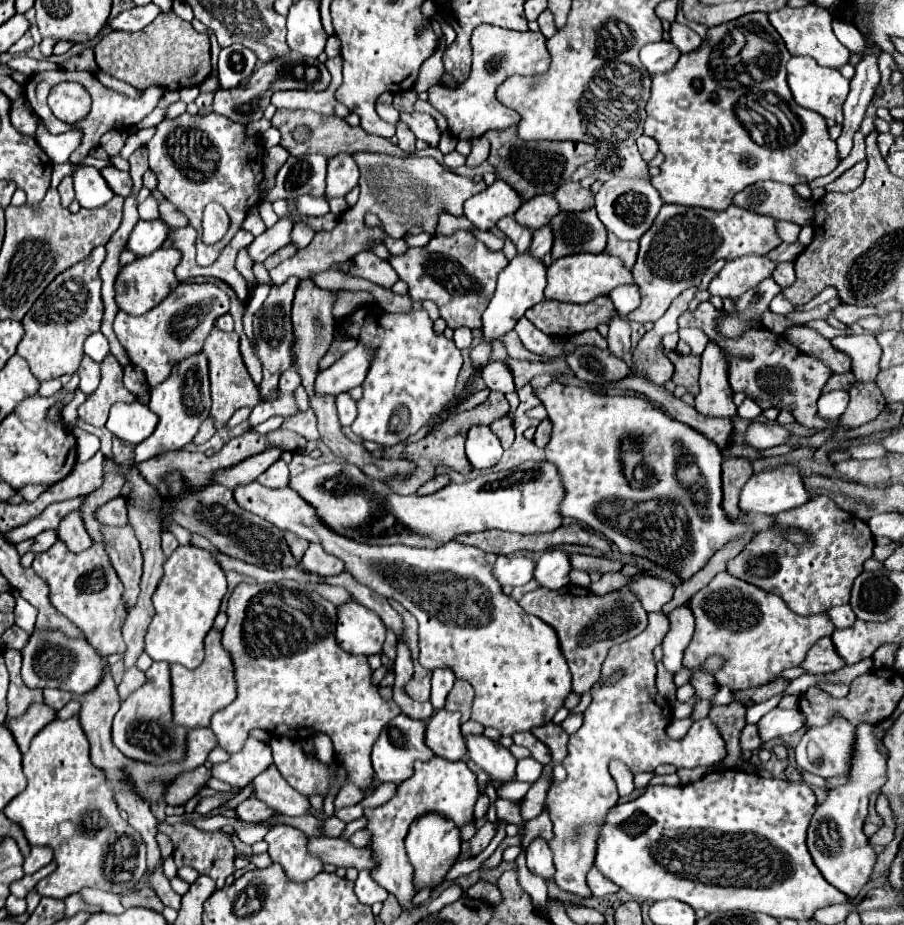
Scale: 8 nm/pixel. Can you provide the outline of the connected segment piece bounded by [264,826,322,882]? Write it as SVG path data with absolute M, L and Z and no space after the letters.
M278 826L270 830L264 836L264 840L268 842L270 858L282 864L286 874L294 882L304 882L308 878L314 878L322 870L322 862L310 856L306 850L304 832L290 826Z

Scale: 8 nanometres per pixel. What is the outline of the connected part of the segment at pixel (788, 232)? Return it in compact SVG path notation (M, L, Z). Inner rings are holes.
M776 220L776 230L782 242L796 242L800 226L794 222L786 222L786 220Z

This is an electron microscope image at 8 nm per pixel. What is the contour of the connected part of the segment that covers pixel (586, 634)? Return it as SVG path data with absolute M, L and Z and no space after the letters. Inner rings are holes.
M572 584L564 586L562 590L538 588L534 592L528 592L520 600L520 606L524 612L538 616L556 630L560 648L572 670L572 686L576 694L584 694L600 678L602 662L614 644L622 644L646 628L646 610L642 608L640 600L626 588L604 596L596 596L588 588L584 590Z

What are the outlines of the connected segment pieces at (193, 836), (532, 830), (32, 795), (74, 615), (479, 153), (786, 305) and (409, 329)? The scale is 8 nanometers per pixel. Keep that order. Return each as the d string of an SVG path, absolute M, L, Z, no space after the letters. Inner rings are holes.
M182 822L182 824L174 824L168 826L164 824L164 834L170 836L170 840L174 842L174 860L176 866L192 866L196 868L200 874L210 876L216 882L216 888L220 890L224 886L226 876L230 876L234 872L234 844L232 844L232 834L224 832L224 830L216 830L216 832L206 832L206 830L198 830L194 824L190 822Z
M542 808L540 816L530 818L530 820L526 822L526 836L524 836L524 842L522 842L522 844L524 844L524 846L528 846L528 844L530 844L530 840L532 840L534 836L542 836L544 840L554 838L552 822L550 822L550 818L548 818L548 810L546 810L546 808Z
M78 716L70 720L54 720L46 728L42 728L30 744L30 750L22 758L27 786L16 798L12 798L4 814L18 822L24 828L24 834L30 846L50 846L54 850L56 870L36 884L36 892L40 896L50 898L66 898L68 894L80 892L82 888L100 888L114 894L126 894L134 890L146 870L146 844L140 834L120 818L118 804L114 802L114 792L108 786L106 776L90 762L88 740L82 732ZM108 848L108 880L106 880L106 864L104 852Z
M58 540L50 550L36 554L32 568L48 584L50 604L84 630L86 640L100 656L126 652L122 640L122 624L126 620L126 608L122 606L122 582L116 570L110 566L110 558L102 542L74 554L62 540Z
M484 136L472 140L472 152L466 158L466 166L480 166L488 158L488 150L490 150L490 144Z
M778 294L778 296L774 296L774 298L772 298L770 310L772 310L774 314L788 314L788 312L792 312L792 310L794 310L794 306L792 306L792 304L782 296L782 294Z
M364 304L356 308L350 316L336 320L336 330L372 352L372 362L362 384L364 394L358 400L358 416L350 426L354 434L382 446L396 446L398 442L418 432L432 414L440 412L452 400L456 378L462 366L462 354L456 348L454 340L448 340L444 334L434 330L434 322L424 308L412 308L410 312L392 314L380 310L376 304Z

